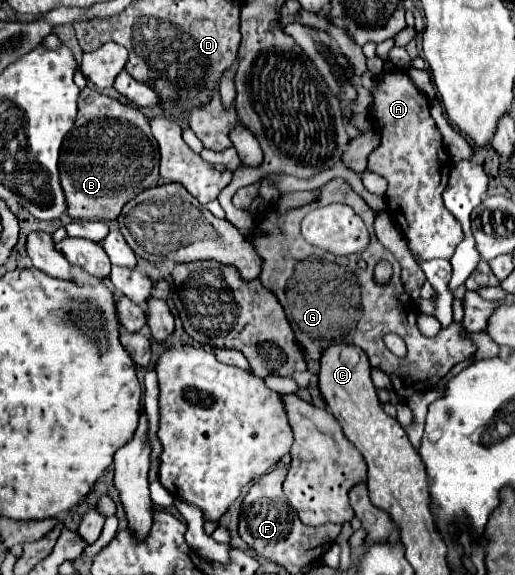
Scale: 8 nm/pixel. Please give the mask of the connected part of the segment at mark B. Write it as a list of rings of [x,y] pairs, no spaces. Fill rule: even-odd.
[[[85,87],[79,97],[79,115],[75,121],[75,129],[71,129],[63,141],[59,169],[61,169],[61,187],[65,189],[65,197],[69,201],[69,217],[71,219],[103,219],[113,221],[121,215],[125,203],[141,193],[143,189],[155,187],[159,183],[157,173],[157,141],[151,135],[149,121],[145,115],[131,105],[123,105],[99,91]]]

